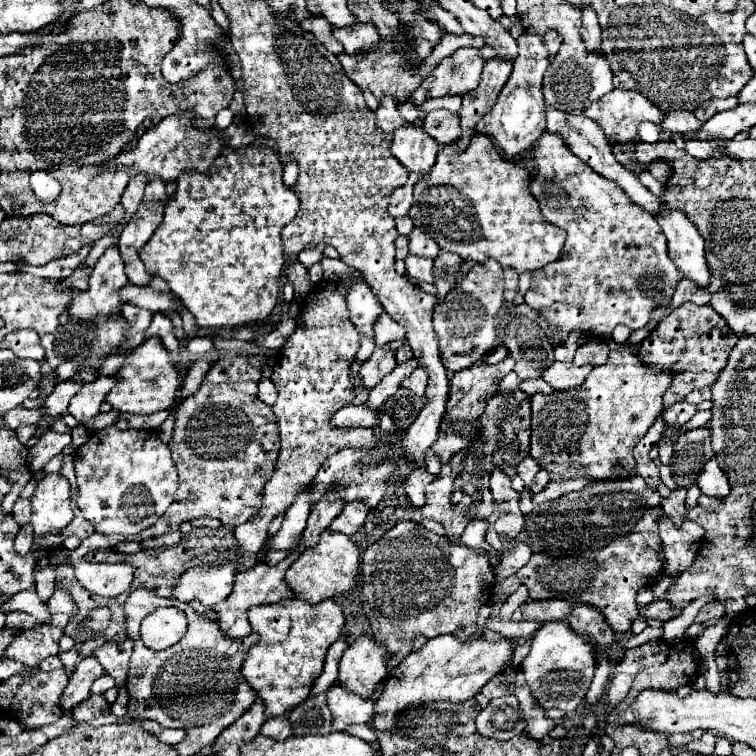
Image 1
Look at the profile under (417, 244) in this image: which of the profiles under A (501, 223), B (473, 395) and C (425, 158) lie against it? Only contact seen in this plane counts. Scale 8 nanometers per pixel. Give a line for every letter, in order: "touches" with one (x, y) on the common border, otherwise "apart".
A: touches (430, 236)
B: apart
C: apart

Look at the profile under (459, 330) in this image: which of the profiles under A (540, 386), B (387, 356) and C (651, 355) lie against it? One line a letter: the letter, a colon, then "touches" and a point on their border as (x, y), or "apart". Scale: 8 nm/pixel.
A: apart
B: apart
C: apart

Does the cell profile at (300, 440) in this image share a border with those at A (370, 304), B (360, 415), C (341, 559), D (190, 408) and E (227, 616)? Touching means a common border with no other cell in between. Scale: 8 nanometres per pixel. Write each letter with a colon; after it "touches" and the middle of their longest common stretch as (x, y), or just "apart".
A: touches (347, 307)
B: touches (346, 426)
C: apart
D: touches (276, 459)
E: touches (234, 579)

